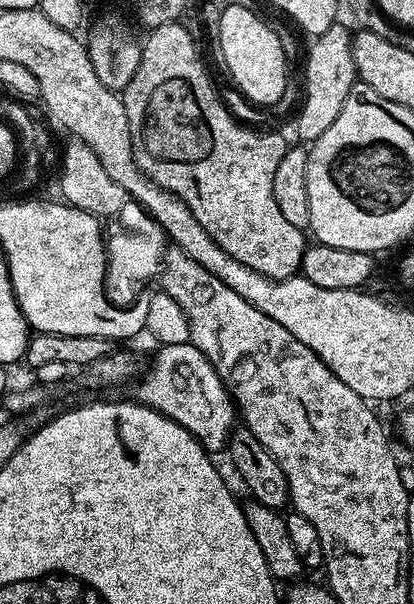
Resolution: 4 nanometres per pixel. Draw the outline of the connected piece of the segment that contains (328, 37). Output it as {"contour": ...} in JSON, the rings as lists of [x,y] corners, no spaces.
{"contour":[[[335,22],[324,34],[313,37],[310,53],[306,56],[306,101],[298,112],[298,132],[313,142],[336,122],[352,86],[356,82],[354,58],[350,45],[352,32],[349,28],[341,28],[341,23]]]}

